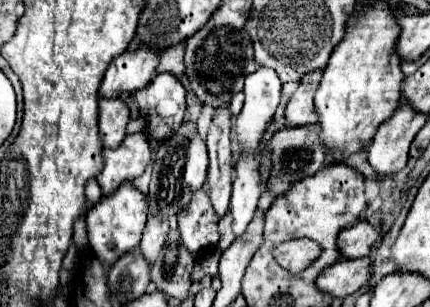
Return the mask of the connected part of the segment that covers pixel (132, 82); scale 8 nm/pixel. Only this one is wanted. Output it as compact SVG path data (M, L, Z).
M148 47L126 49L110 61L100 85L100 97L126 97L140 91L152 81L152 75L156 75L156 63L160 63L160 55L148 51Z

